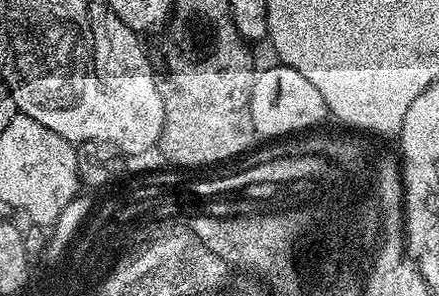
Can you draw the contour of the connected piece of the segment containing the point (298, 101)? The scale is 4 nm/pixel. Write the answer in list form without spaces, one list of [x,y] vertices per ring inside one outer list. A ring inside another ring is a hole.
[[[273,64],[267,70],[259,69],[252,84],[252,124],[259,139],[275,138],[281,140],[289,134],[301,135],[313,131],[313,126],[328,118],[324,96],[305,76],[300,76],[296,68]]]

